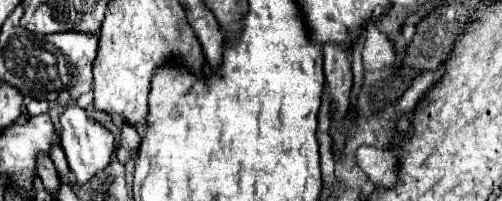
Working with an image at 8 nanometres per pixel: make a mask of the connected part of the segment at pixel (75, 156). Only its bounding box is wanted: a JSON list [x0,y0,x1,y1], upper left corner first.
[60,105,116,185]

